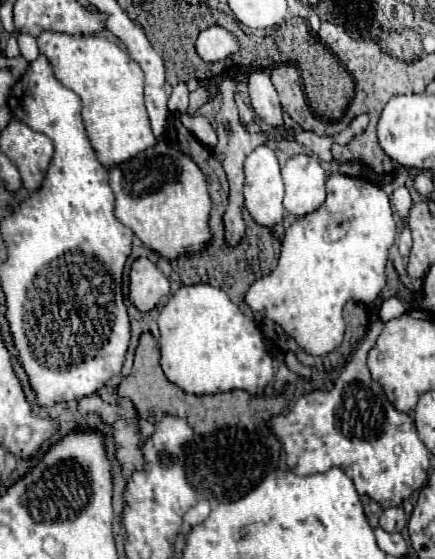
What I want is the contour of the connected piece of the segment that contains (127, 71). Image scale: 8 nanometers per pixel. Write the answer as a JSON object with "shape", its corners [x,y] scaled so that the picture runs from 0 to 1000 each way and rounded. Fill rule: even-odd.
{"shape":[[[103,55],[85,66],[90,91],[113,106],[126,138],[163,163],[172,163],[191,181],[191,224],[200,231],[200,245],[209,252],[209,263],[218,267],[228,288],[251,302],[260,295],[274,295],[283,288],[297,288],[310,281],[310,274],[324,274],[329,267],[343,267],[356,259],[356,242],[347,234],[338,199],[329,188],[329,123],[310,116],[301,98],[287,84],[278,84],[264,73],[251,73],[246,66],[223,63],[145,63],[126,55]]]}

